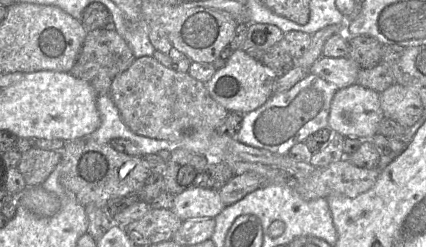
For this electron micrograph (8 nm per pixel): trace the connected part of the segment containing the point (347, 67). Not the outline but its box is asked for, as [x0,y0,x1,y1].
[311,56,360,89]

